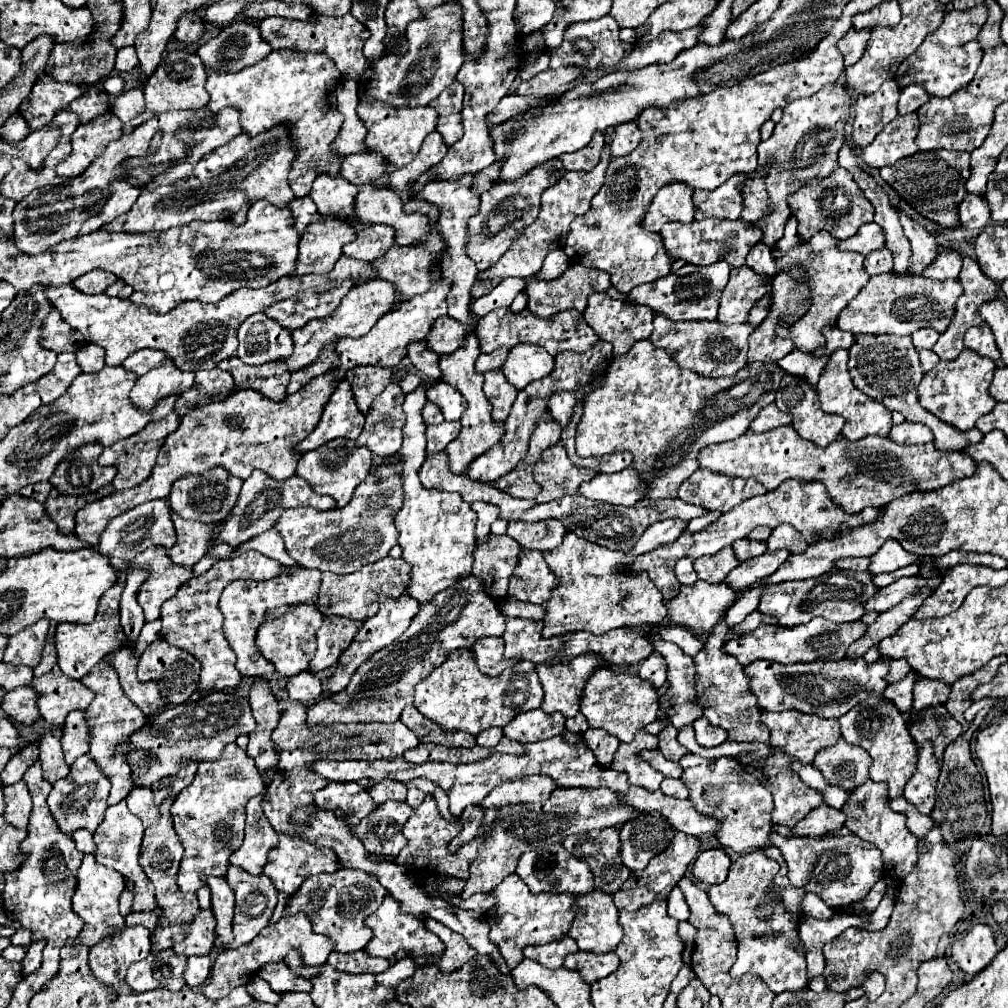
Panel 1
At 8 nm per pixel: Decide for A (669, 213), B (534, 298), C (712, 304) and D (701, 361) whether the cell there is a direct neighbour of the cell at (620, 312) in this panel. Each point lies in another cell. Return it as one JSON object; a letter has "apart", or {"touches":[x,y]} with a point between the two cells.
{"A":"apart","B":{"touches":[591,294]},"C":{"touches":[647,306]},"D":{"touches":[652,326]}}

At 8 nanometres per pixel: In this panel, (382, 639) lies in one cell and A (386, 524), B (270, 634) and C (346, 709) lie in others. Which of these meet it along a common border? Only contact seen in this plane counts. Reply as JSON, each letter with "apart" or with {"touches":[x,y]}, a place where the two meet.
{"A":"apart","B":"apart","C":{"touches":[376,652]}}

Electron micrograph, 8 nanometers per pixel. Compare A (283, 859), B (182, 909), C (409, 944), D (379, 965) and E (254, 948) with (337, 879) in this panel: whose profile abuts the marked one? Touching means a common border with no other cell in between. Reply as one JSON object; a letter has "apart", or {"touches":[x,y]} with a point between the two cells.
{"A":{"touches":[314,875]},"B":"apart","C":{"touches":[368,916]},"D":{"touches":[348,952]},"E":{"touches":[312,927]}}

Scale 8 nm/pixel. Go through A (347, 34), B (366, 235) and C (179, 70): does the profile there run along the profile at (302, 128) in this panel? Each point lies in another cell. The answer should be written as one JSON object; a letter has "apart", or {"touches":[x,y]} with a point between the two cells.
{"A":{"touches":[313,51]},"B":"apart","C":{"touches":[206,89]}}

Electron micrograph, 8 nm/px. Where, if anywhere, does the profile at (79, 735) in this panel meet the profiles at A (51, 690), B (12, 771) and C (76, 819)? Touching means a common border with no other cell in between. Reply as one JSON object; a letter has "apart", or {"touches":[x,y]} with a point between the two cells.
{"A":{"touches":[73,710]},"B":"apart","C":{"touches":[78,757]}}

